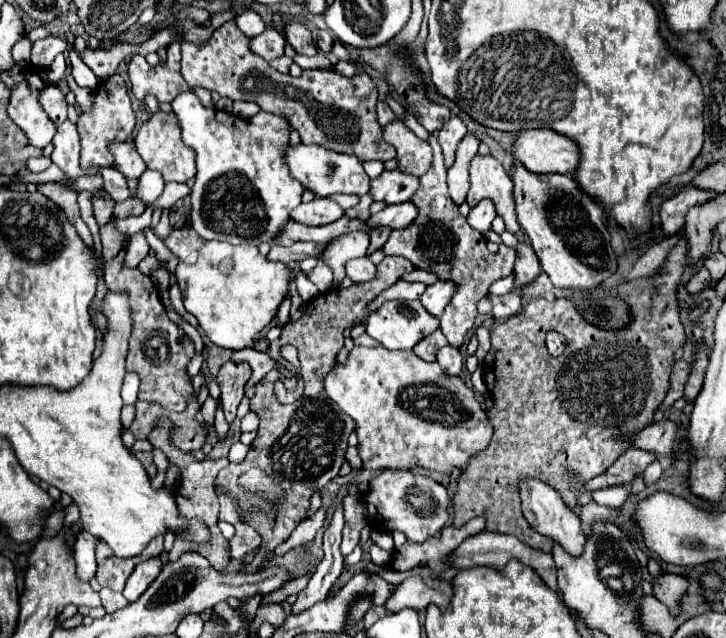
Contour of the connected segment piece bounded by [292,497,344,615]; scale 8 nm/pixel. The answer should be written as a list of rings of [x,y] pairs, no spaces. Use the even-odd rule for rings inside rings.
[[[344,497],[336,499],[332,521],[324,531],[324,559],[316,567],[316,573],[310,577],[308,585],[296,595],[296,601],[292,605],[292,615],[300,615],[306,609],[314,607],[316,603],[324,601],[328,597],[328,591],[338,581],[338,577],[344,571],[344,557],[340,553],[340,535],[344,527]]]

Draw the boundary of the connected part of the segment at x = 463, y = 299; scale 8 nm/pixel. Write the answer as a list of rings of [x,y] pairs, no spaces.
[[[430,135],[428,139],[430,147],[434,149],[434,161],[432,161],[432,167],[420,177],[420,189],[416,191],[416,195],[412,197],[412,203],[418,207],[418,219],[416,223],[412,223],[412,227],[406,227],[406,229],[398,229],[398,231],[392,231],[386,245],[382,247],[384,255],[400,255],[400,257],[406,257],[408,261],[416,263],[418,269],[426,269],[426,271],[432,271],[438,275],[438,279],[456,279],[458,283],[458,291],[456,295],[452,297],[452,303],[444,309],[442,317],[440,317],[440,329],[442,333],[446,335],[448,343],[456,349],[462,347],[464,343],[464,335],[474,327],[474,321],[478,317],[478,301],[482,297],[488,295],[490,291],[490,285],[498,279],[504,279],[512,273],[512,267],[514,267],[514,249],[506,247],[504,243],[500,243],[500,249],[498,253],[490,253],[486,249],[486,241],[482,241],[482,233],[474,231],[468,223],[466,223],[466,217],[460,215],[458,211],[458,205],[450,199],[448,195],[448,187],[446,187],[446,167],[444,167],[444,161],[442,161],[442,149],[438,145],[438,139],[436,135]]]

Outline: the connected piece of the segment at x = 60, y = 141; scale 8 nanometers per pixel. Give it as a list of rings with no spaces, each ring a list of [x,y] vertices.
[[[68,119],[58,125],[56,135],[54,135],[54,153],[52,153],[52,161],[64,171],[64,175],[68,177],[66,181],[56,181],[66,189],[74,189],[74,179],[84,175],[82,167],[80,167],[80,143],[78,143],[78,131],[76,125],[70,123]]]

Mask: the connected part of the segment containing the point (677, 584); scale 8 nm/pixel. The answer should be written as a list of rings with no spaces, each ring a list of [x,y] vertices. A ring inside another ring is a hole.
[[[662,573],[652,583],[652,593],[670,607],[672,613],[678,613],[676,605],[680,595],[688,589],[688,579],[680,573]]]

